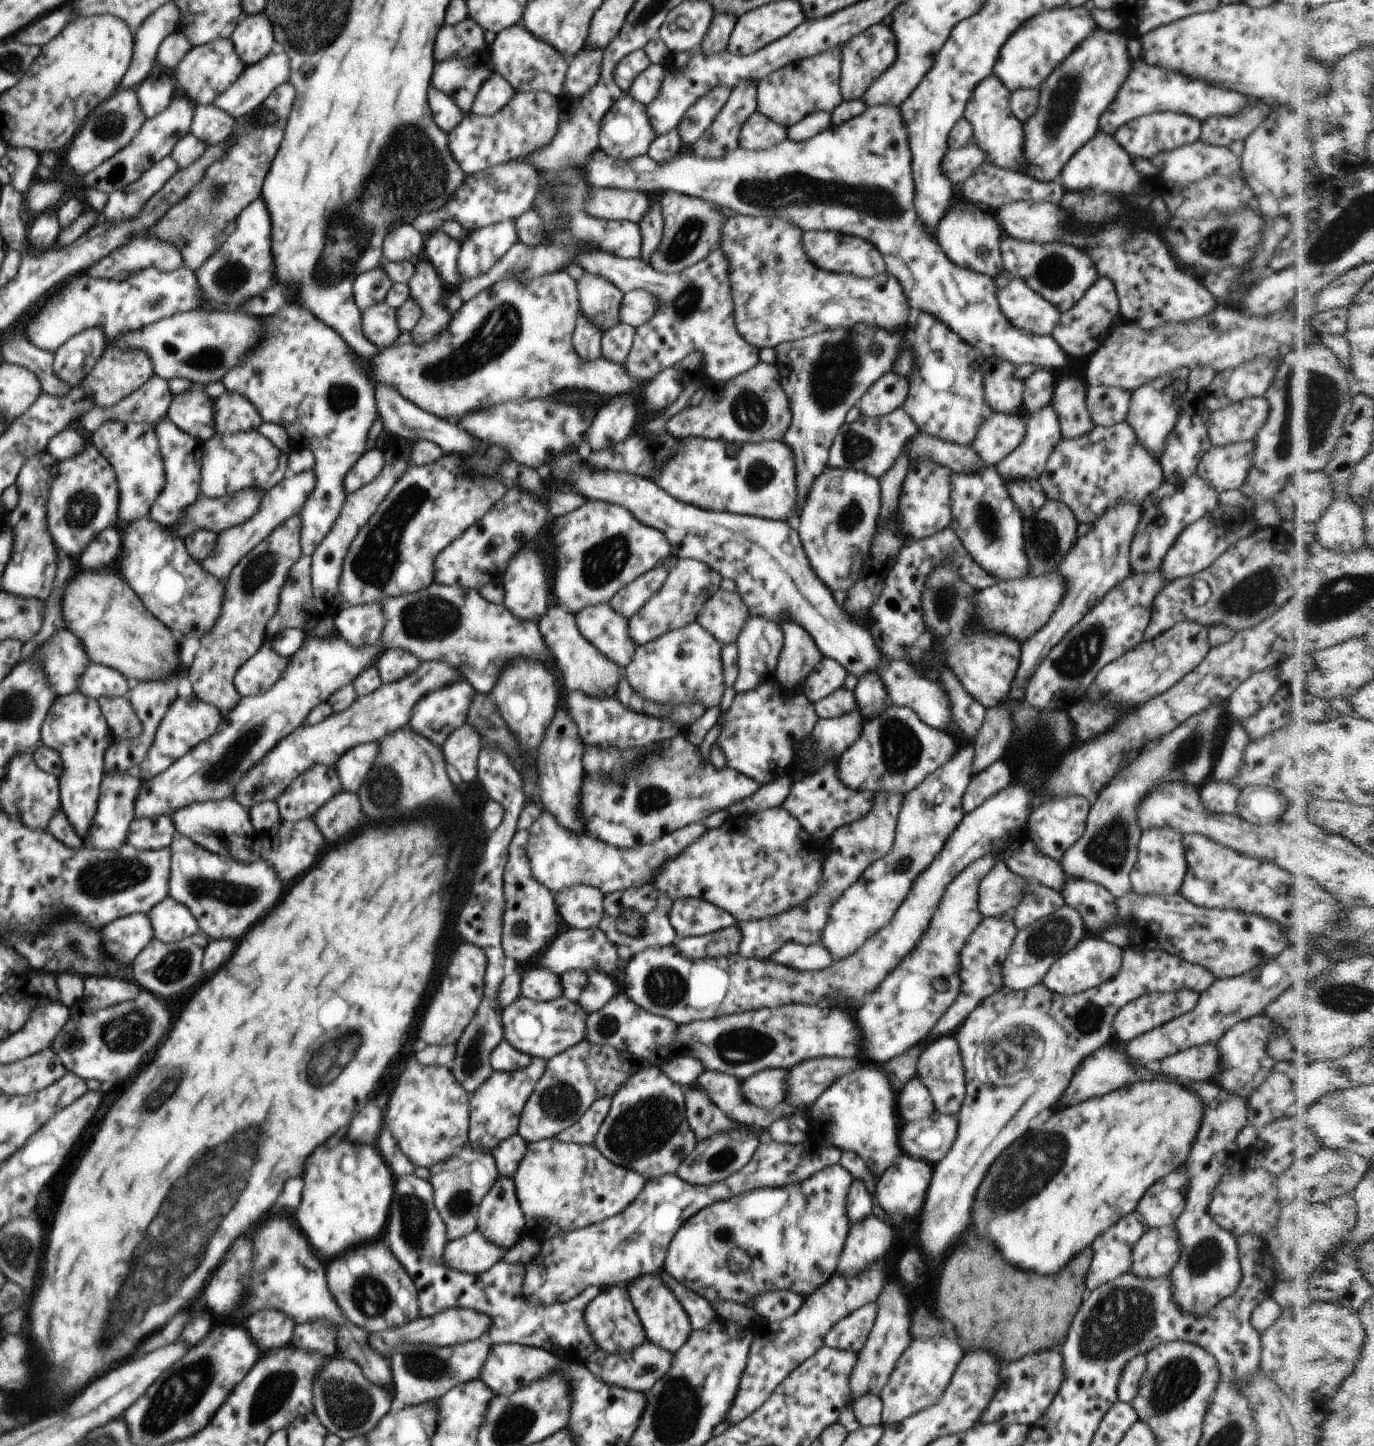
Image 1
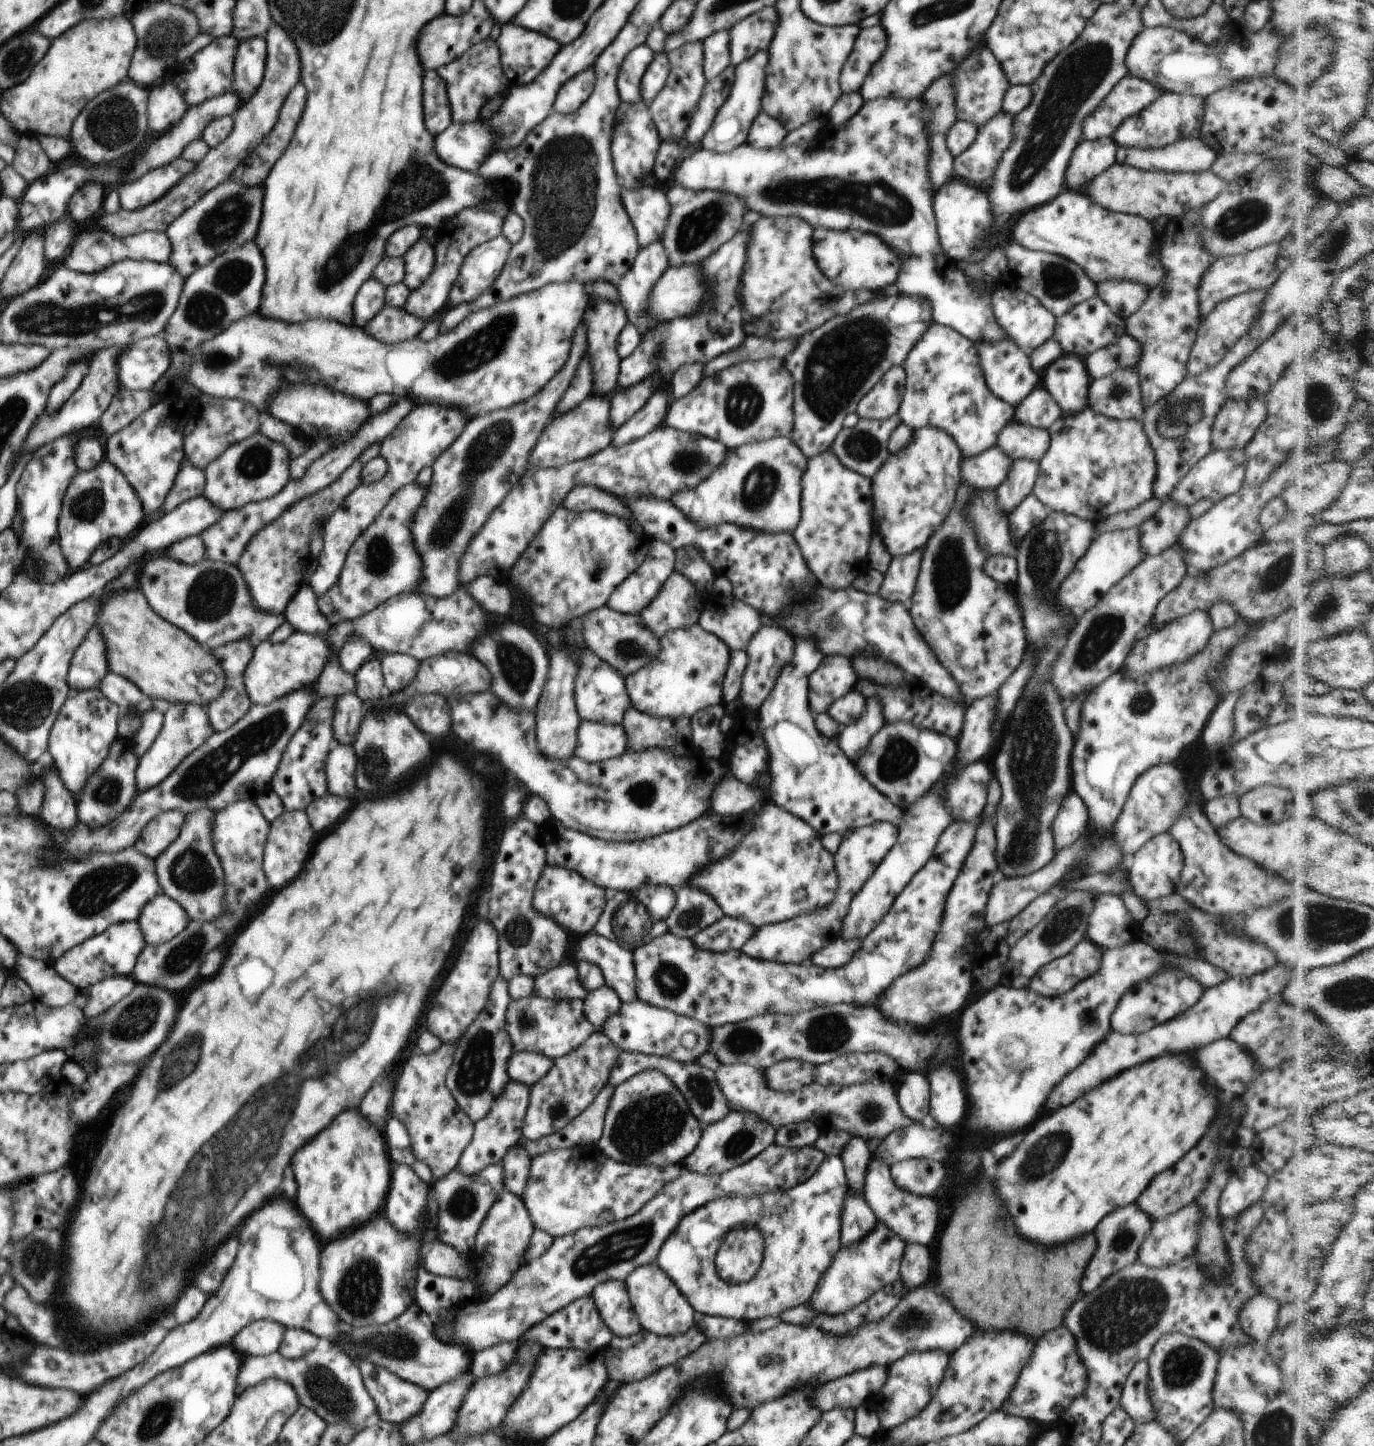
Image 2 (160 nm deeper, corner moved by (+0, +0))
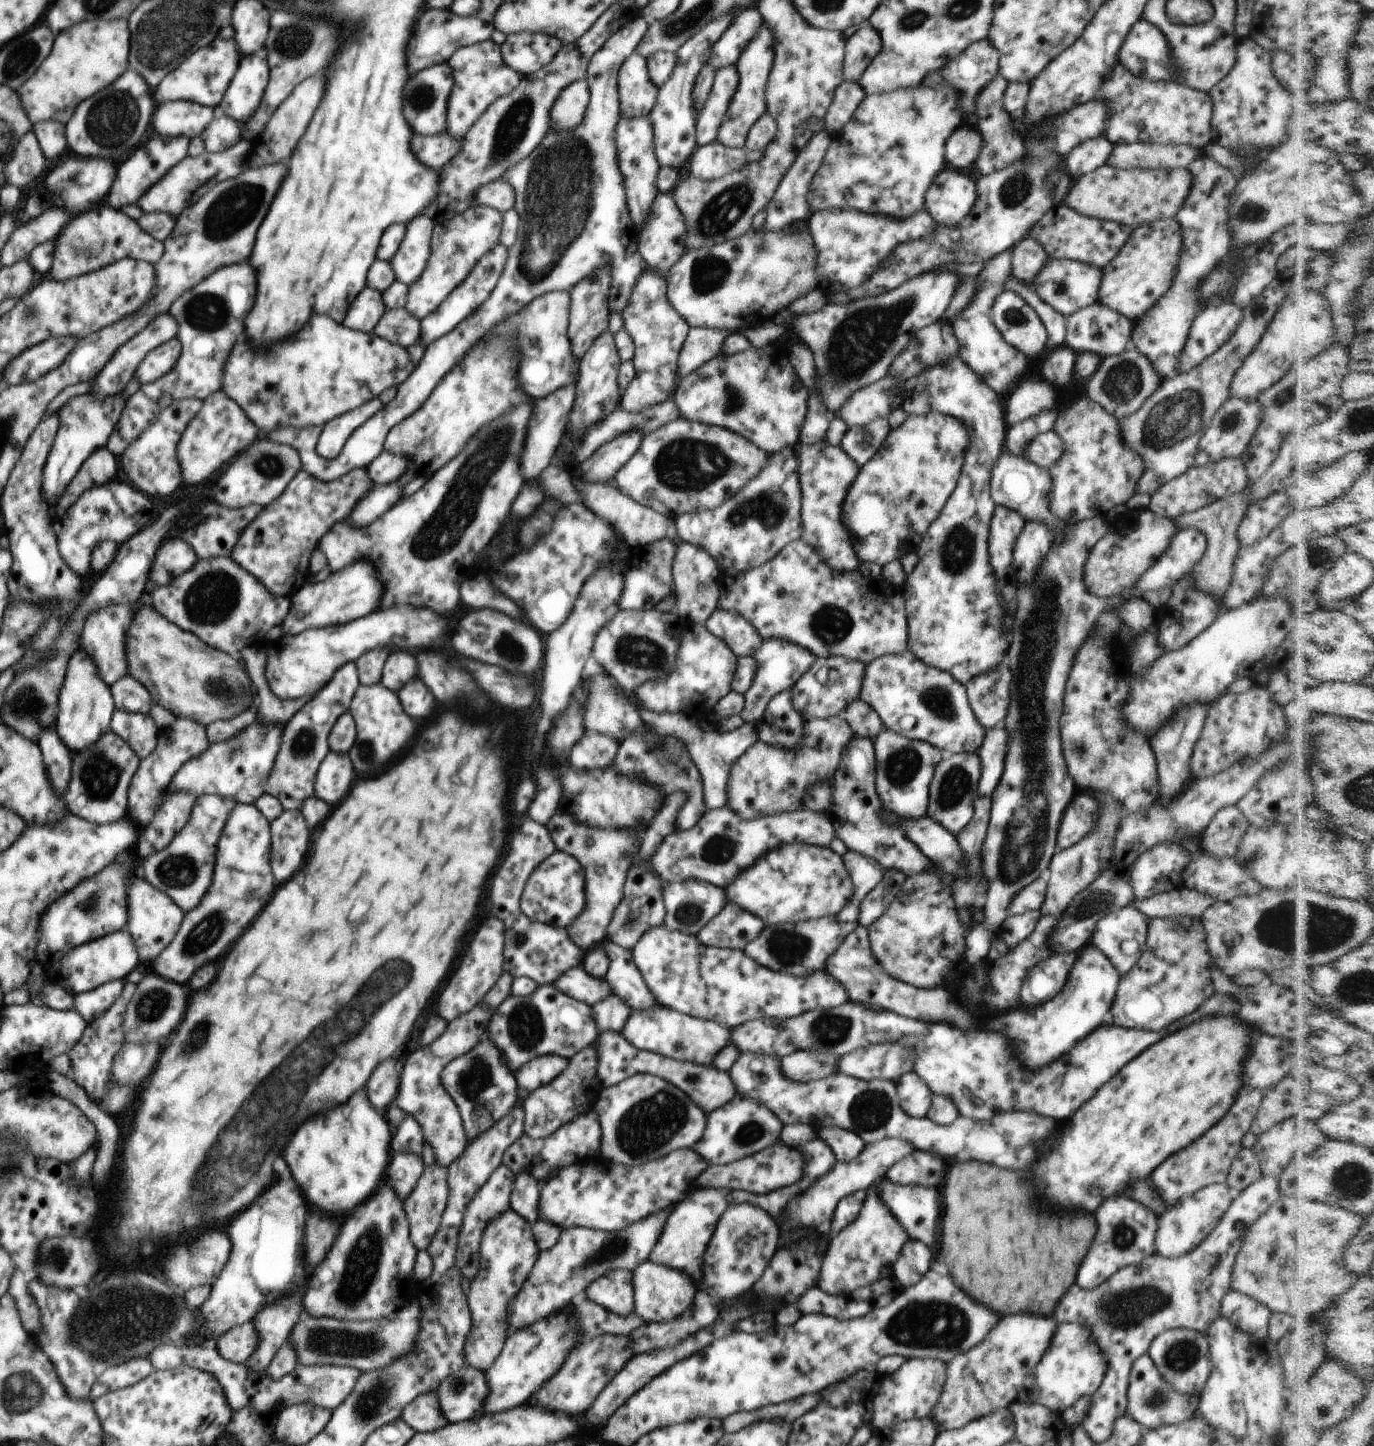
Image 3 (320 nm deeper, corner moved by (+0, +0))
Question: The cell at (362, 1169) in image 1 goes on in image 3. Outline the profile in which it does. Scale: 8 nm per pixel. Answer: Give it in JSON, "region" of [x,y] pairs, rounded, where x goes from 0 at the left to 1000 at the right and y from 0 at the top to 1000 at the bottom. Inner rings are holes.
{"region":[[[261,754],[252,763],[247,763],[239,769],[230,770],[224,773],[213,786],[207,795],[207,802],[210,804],[212,813],[218,819],[221,827],[226,834],[240,840],[252,840],[255,841],[257,837],[266,831],[281,817],[282,806],[285,800],[285,781],[282,774],[277,770],[268,761],[265,754]]]}

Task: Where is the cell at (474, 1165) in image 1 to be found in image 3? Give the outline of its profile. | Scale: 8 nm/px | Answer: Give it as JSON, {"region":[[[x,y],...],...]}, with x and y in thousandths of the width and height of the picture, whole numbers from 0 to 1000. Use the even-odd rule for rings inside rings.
{"region":[[[364,806],[339,835],[332,864],[332,877],[335,878],[336,882],[341,884],[342,887],[346,885],[350,876],[350,864],[349,862],[350,861],[352,850],[362,841],[372,837],[372,826],[375,814],[376,813],[368,806]]]}

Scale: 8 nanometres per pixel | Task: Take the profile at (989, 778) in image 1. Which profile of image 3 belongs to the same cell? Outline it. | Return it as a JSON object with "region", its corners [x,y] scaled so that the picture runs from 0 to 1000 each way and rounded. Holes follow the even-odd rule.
{"region":[[[694,521],[688,524],[681,529],[677,541],[674,564],[696,577],[705,570],[708,565],[707,553],[710,552],[710,546],[714,537],[714,527],[711,521]]]}

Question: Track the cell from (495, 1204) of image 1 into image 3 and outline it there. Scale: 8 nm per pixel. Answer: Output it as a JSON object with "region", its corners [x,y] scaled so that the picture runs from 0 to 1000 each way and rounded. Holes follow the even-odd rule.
{"region":[[[373,837],[362,841],[352,850],[350,861],[350,876],[346,885],[342,887],[340,897],[343,909],[343,918],[339,923],[339,944],[354,948],[364,938],[370,920],[370,906],[372,900],[381,890],[387,876],[392,869],[391,859],[388,854],[388,847]]]}

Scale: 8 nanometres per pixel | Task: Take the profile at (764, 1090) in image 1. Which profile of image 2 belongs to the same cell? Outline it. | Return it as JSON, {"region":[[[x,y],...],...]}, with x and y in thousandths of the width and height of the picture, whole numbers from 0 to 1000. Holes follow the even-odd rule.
{"region":[[[574,732],[557,739],[557,746],[561,753],[576,756],[592,748],[593,739],[591,735]]]}

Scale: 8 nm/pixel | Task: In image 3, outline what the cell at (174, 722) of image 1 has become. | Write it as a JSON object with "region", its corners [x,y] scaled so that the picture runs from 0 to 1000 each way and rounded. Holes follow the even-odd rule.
{"region":[[[129,496],[124,503],[116,504],[114,519],[108,524],[102,526],[100,533],[96,537],[92,549],[92,565],[100,571],[102,574],[108,571],[120,553],[123,542],[131,530],[139,524],[147,521],[152,515],[149,503],[135,496]]]}

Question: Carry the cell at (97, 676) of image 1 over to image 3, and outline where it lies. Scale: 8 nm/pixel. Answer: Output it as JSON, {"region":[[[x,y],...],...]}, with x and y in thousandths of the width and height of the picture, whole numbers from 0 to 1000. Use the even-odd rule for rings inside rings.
{"region":[[[92,467],[80,474],[80,477],[86,491],[108,494],[112,487],[108,477],[96,467]]]}

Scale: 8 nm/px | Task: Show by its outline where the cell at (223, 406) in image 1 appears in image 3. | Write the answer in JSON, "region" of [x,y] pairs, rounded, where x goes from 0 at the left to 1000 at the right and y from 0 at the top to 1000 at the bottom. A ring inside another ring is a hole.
{"region":[[[163,271],[153,272],[148,277],[147,282],[134,297],[129,308],[129,317],[132,322],[133,333],[144,336],[153,332],[157,326],[163,325],[164,321],[181,309],[188,302],[188,296],[179,289],[176,282],[167,277]]]}

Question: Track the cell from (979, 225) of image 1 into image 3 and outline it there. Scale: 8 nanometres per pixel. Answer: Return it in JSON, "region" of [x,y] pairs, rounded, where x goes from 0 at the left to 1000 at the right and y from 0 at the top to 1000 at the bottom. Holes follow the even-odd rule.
{"region":[[[690,115],[680,122],[673,136],[672,144],[681,155],[696,156],[707,145],[711,136],[710,127]]]}

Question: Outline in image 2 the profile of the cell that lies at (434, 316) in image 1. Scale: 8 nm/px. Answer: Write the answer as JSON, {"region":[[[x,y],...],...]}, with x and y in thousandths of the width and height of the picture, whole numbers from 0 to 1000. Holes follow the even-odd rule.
{"region":[[[306,163],[293,178],[295,183],[293,196],[298,200],[303,200],[314,188],[317,173],[314,169]]]}

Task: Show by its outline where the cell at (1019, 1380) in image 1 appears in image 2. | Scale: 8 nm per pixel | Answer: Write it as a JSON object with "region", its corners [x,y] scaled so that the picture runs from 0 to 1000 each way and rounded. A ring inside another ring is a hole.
{"region":[[[773,916],[755,927],[748,943],[731,971],[731,975],[734,979],[754,981],[757,985],[766,985],[771,982],[780,969],[790,963],[792,955],[793,950],[787,941],[783,925]]]}

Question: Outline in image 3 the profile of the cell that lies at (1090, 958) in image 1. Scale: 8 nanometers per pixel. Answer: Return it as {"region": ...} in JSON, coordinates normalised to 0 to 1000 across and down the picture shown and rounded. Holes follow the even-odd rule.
{"region":[[[785,658],[770,659],[752,668],[744,680],[742,693],[745,696],[755,696],[767,690],[773,685],[784,660]]]}

